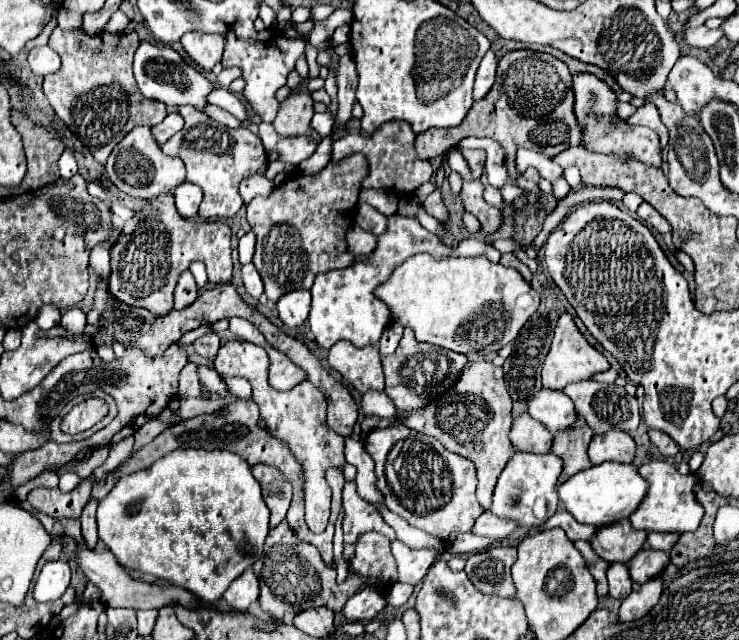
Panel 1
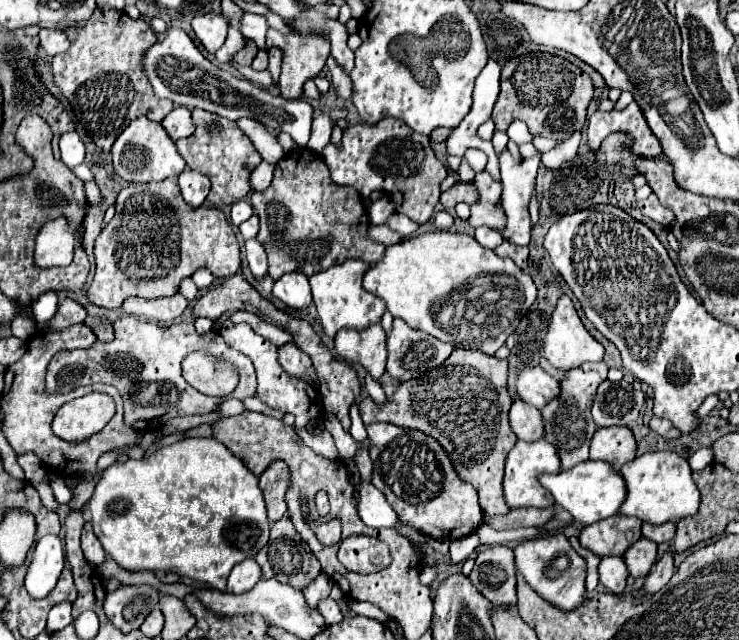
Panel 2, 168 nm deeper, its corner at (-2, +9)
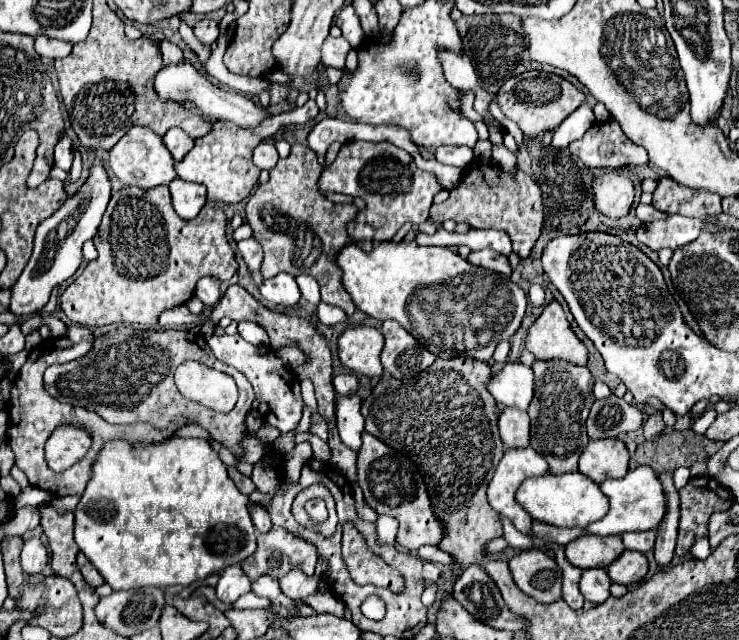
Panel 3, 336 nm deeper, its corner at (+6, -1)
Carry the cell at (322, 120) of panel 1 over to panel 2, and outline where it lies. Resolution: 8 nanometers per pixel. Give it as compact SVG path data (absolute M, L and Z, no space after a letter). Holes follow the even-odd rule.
M170 28L164 34L164 40L158 40L154 46L150 46L144 52L142 72L152 84L154 94L158 98L172 100L174 106L202 108L202 110L226 116L228 120L250 116L262 122L270 132L276 132L276 134L288 132L296 140L298 146L306 146L310 138L310 124L314 118L314 108L306 100L286 102L286 98L272 96L268 90L262 90L260 86L244 78L238 78L232 72L220 70L218 66L214 66L200 54L192 38L180 28Z

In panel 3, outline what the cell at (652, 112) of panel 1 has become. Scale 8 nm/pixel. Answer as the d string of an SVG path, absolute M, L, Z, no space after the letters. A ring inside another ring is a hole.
M616 120L596 122L580 140L572 142L568 148L588 168L620 168L648 162L644 148L628 140Z

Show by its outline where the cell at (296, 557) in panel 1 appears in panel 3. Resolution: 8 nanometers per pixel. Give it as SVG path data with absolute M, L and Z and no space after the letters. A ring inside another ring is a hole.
M272 528L258 538L256 552L242 562L242 570L250 580L256 580L264 574L278 580L290 572L292 564L300 564L306 576L314 576L316 560L318 554L312 544L296 538L284 528Z

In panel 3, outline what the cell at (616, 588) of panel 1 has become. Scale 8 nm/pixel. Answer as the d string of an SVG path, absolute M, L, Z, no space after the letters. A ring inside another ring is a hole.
M594 568L594 570L584 570L580 578L580 592L588 602L600 604L610 596L610 578L604 568Z

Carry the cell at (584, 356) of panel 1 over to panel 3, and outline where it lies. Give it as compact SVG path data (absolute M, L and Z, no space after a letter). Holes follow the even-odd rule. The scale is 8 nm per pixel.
M552 300L544 306L542 314L528 328L526 348L538 360L562 358L572 364L586 364L588 350L570 328L562 306Z

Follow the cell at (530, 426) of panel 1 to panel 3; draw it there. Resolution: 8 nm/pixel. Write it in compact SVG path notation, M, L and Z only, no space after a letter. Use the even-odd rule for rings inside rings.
M504 408L498 418L500 438L506 448L524 448L530 442L530 420L524 410Z

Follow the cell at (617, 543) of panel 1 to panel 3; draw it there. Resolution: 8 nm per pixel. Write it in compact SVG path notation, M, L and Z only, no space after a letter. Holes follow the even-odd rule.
M582 536L566 546L566 560L576 568L606 568L624 552L624 544L620 536ZM590 560L606 560L606 562L590 562Z

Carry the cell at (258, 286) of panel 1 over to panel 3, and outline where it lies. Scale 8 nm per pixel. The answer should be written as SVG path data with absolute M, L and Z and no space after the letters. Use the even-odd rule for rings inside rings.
M254 238L240 240L240 242L238 242L238 250L242 252L242 256L244 256L244 262L248 264L250 272L256 272L256 270L260 270L262 248L260 248L260 244L258 244Z

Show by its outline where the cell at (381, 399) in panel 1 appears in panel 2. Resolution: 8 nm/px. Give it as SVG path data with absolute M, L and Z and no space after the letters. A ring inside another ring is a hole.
M366 376L364 378L364 386L366 386L366 390L368 390L368 396L376 402L376 404L386 404L386 392L384 392L384 388L382 388L382 384L380 382L376 382L372 376Z

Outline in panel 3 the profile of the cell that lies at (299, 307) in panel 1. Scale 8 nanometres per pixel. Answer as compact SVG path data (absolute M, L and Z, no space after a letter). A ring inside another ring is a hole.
M276 274L260 284L260 292L268 302L294 306L300 300L300 288L290 274Z

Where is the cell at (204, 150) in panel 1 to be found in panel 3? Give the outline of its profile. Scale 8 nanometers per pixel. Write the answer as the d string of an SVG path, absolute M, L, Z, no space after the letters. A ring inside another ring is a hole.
M308 100L302 108L294 108L290 112L270 116L270 118L262 120L256 128L242 128L238 124L232 124L232 122L216 122L212 132L208 132L202 138L196 138L194 148L186 154L186 158L182 162L176 164L176 174L184 182L204 184L208 188L208 200L210 202L238 204L244 198L248 198L252 194L252 188L258 184L260 168L256 168L252 162L254 148L262 140L274 136L280 130L280 126L286 126L292 122L294 124L306 124L306 122L314 120L318 114L320 114L320 110L318 110L316 102Z

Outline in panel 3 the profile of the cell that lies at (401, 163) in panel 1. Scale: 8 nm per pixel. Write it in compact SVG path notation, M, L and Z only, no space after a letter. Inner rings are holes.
M346 142L336 160L320 176L320 192L342 192L350 196L360 196L366 202L366 208L358 212L356 222L350 228L352 242L380 240L390 242L402 224L422 224L428 220L428 210L432 198L440 192L440 184L434 174L416 168L412 156L394 144L388 142Z

